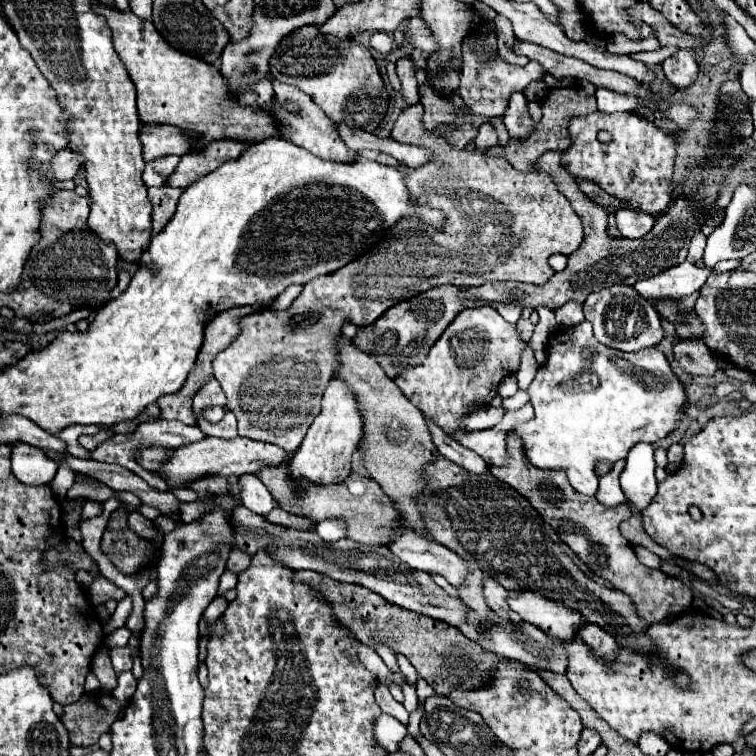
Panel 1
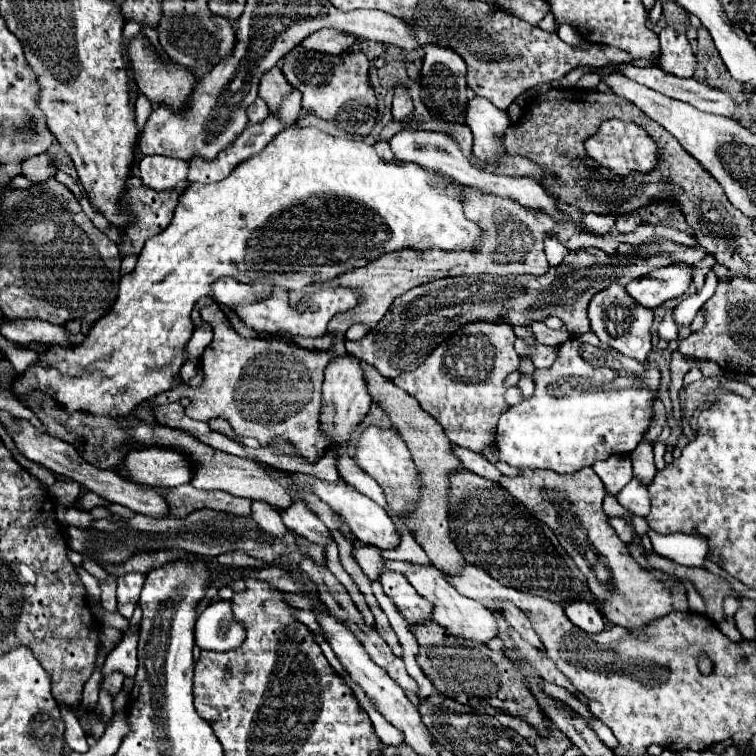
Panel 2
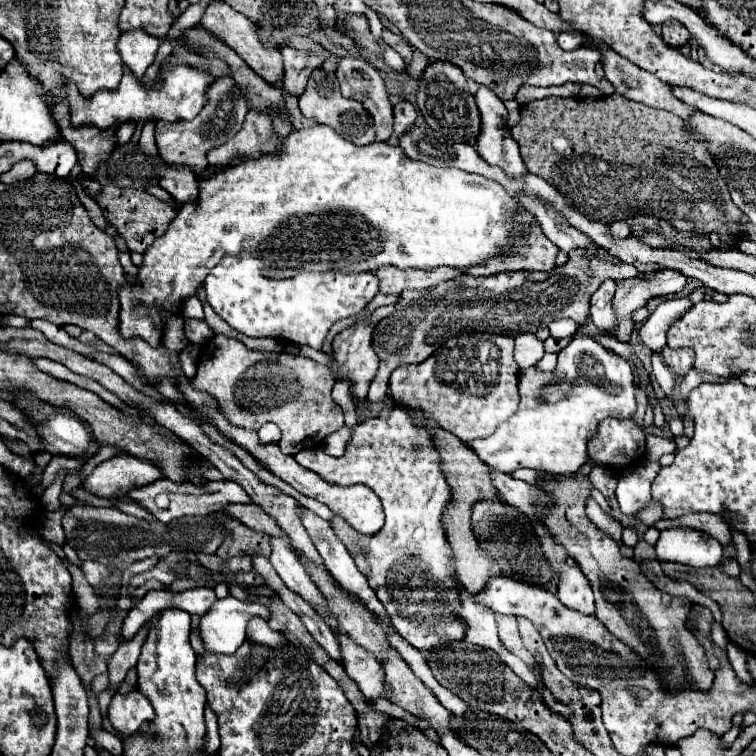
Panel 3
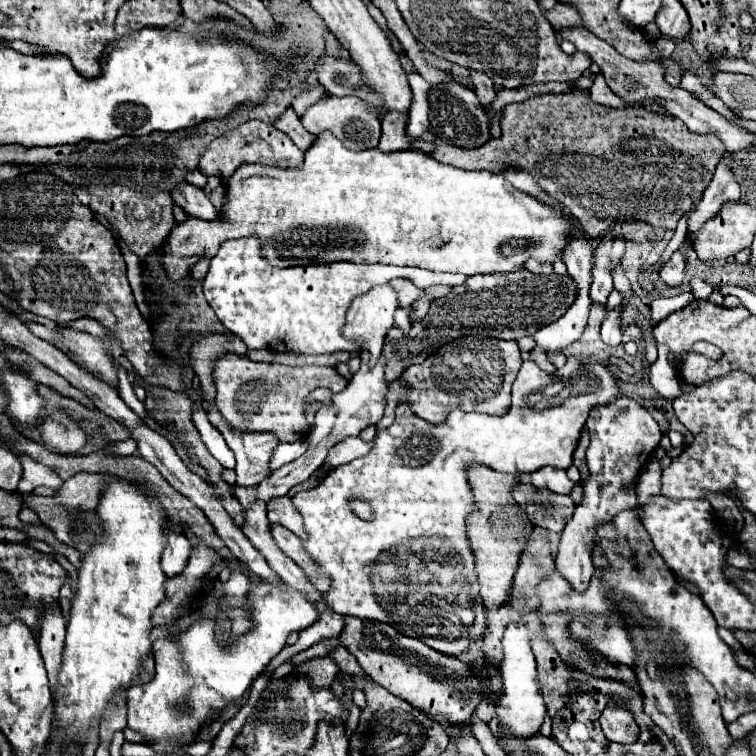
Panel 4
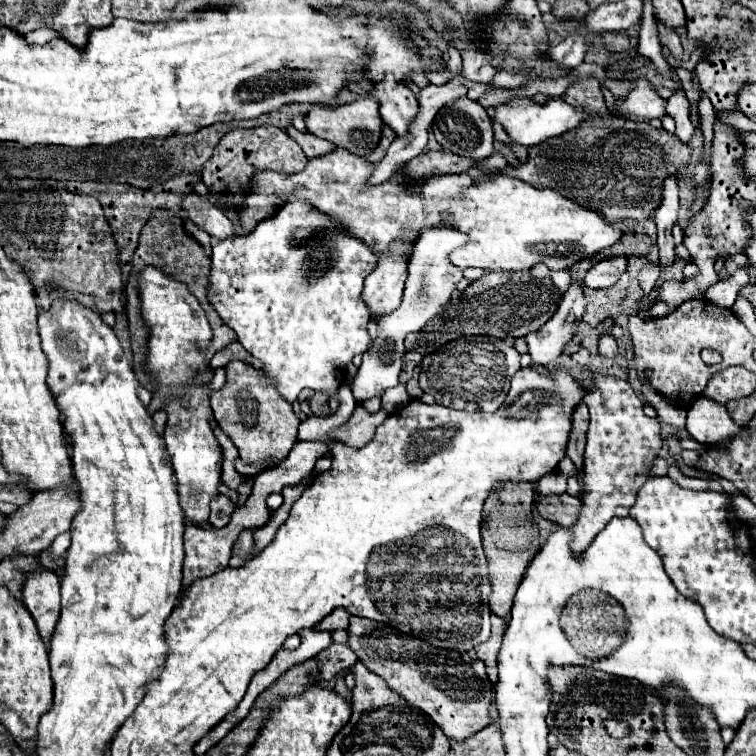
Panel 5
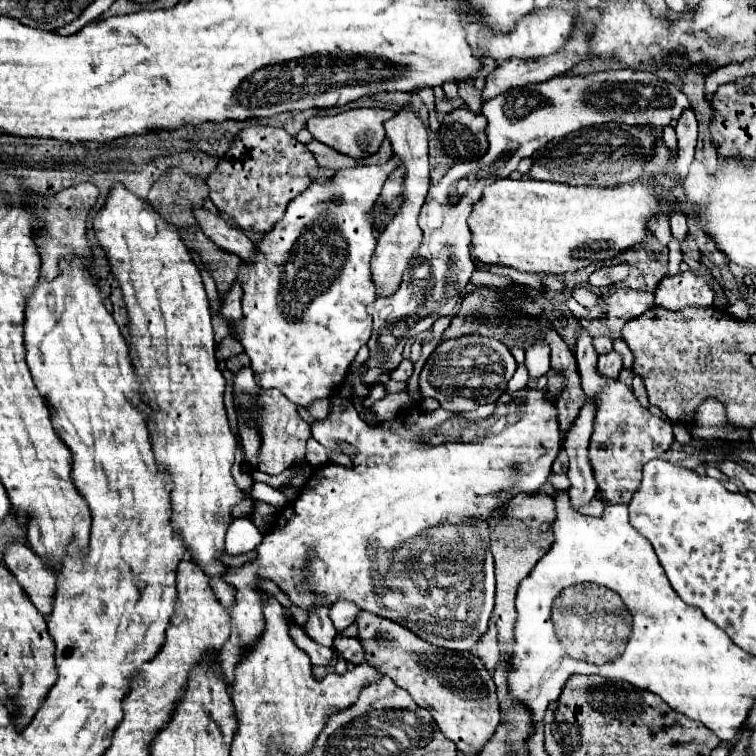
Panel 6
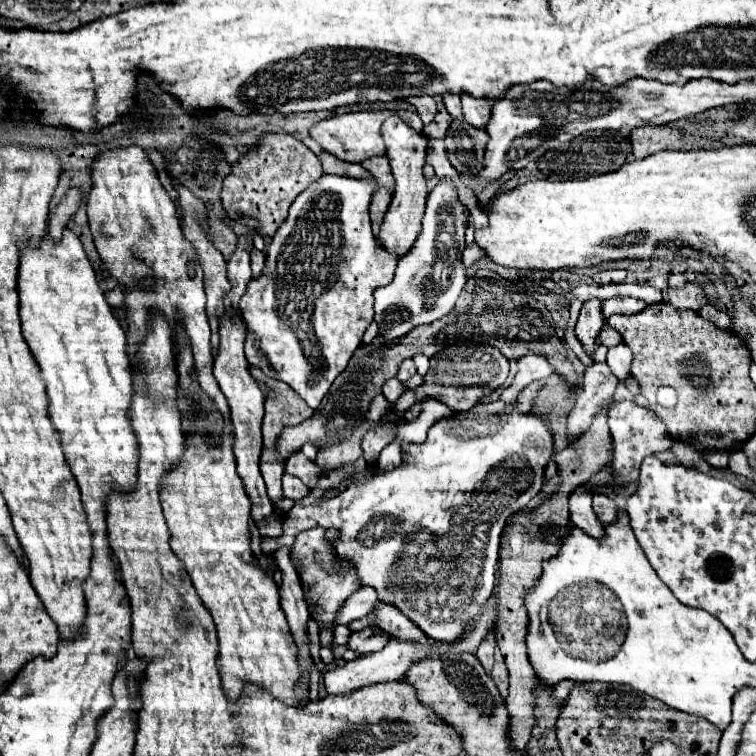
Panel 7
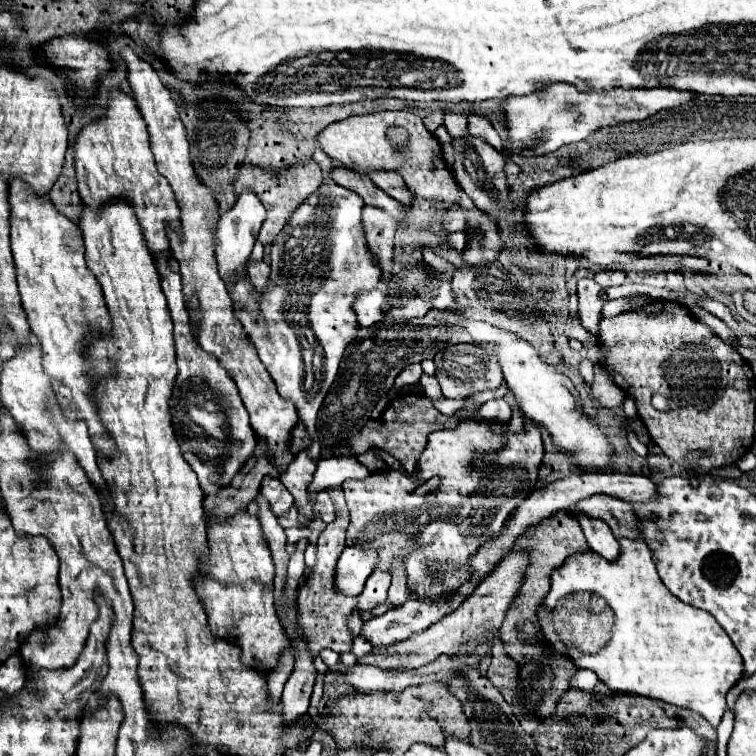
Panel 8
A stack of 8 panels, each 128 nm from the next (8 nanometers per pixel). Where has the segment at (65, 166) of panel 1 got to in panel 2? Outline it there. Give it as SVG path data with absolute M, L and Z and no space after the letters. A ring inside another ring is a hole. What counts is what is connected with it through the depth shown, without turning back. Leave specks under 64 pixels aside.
M38 154L22 162L22 176L26 176L32 182L48 180L54 174L56 174L56 168L52 166L52 160L48 154Z

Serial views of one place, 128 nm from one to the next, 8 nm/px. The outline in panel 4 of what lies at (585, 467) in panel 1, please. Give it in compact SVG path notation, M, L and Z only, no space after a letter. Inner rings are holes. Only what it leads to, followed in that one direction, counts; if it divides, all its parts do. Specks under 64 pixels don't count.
M568 358L562 372L556 374L546 374L532 360L524 360L512 386L512 406L504 416L452 410L442 424L430 424L416 416L410 404L400 404L396 408L394 424L380 430L372 450L366 456L330 470L317 487L292 497L294 508L304 520L306 538L302 538L302 546L314 558L318 570L330 578L330 590L320 592L324 604L342 616L386 622L404 636L418 638L442 654L458 656L468 650L470 642L484 638L488 632L486 608L482 604L480 584L476 580L474 552L466 536L466 518L474 508L468 468L472 464L482 464L492 470L512 474L530 474L544 466L566 470L572 464L572 452L578 444L590 408L594 408L594 404L608 404L608 400L614 400L618 394L614 372L602 366L596 358ZM354 502L366 502L372 506L372 520L358 518L352 512ZM422 536L448 538L452 552L460 552L460 560L464 560L464 572L442 576L442 592L432 592L436 590L436 584L440 586L440 576L416 572L416 560L410 560L414 552L404 548L404 540ZM430 594L438 596L438 608L412 608L418 602L424 602Z

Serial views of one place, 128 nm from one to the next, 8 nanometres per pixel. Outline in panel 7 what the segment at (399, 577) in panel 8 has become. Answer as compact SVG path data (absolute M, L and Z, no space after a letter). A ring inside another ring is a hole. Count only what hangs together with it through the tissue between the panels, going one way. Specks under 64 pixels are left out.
M380 602L376 606L376 628L384 628L386 632L392 632L392 638L414 638L414 640L426 640L426 634L412 624L404 612L400 612L394 604Z

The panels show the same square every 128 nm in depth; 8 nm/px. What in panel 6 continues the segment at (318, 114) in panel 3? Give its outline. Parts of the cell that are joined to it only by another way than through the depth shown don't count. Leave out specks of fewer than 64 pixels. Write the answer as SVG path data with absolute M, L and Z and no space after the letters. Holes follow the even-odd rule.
M356 108L356 110L340 112L336 116L324 116L324 118L322 116L312 116L308 120L306 128L310 130L310 134L318 142L322 142L322 144L326 144L326 146L330 146L330 148L346 154L346 156L362 158L362 156L368 156L368 154L378 152L380 144L384 142L384 126L382 124L388 118L392 118L394 114L396 112L382 110L382 108Z

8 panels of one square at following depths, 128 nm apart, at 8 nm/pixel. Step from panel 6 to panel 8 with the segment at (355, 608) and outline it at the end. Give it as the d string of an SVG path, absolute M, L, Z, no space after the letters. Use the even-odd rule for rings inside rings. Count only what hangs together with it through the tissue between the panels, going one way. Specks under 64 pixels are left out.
M372 572L366 580L362 594L358 596L358 610L372 610L386 602L390 588L390 572Z

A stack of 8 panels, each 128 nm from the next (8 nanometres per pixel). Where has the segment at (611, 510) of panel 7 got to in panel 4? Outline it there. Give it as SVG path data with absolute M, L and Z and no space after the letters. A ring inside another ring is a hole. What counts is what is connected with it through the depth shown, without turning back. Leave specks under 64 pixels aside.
M518 482L514 488L514 498L526 510L534 526L552 532L562 532L564 524L574 514L574 502L570 496L560 496L550 490L536 490L530 484Z

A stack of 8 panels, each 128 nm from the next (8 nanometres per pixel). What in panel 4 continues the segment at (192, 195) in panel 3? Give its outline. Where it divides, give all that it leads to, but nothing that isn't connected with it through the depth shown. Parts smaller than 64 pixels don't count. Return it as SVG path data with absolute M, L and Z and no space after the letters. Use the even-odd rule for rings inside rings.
M188 182L176 186L172 190L172 198L188 216L208 220L208 222L218 220L218 210L212 206L212 202L206 198L206 194Z

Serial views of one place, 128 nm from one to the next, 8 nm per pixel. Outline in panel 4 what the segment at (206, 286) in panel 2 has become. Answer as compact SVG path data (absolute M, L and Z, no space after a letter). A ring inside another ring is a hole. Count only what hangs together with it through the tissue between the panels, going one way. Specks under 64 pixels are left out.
M330 132L316 136L316 142L304 154L302 168L282 170L244 164L230 176L226 188L224 212L220 216L222 224L188 218L166 238L164 244L168 244L168 260L164 260L164 268L168 268L170 276L186 276L186 272L176 268L176 258L212 258L224 240L252 234L260 236L264 254L276 266L352 260L364 264L380 262L392 266L418 266L432 272L460 272L466 276L514 272L520 270L528 258L554 264L562 258L574 230L586 234L582 222L568 214L566 208L554 208L536 200L528 192L516 190L502 174L470 172L450 164L440 164L422 150L384 154L374 148L352 152Z

